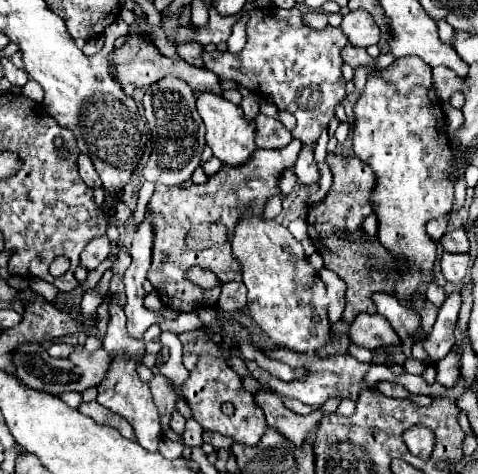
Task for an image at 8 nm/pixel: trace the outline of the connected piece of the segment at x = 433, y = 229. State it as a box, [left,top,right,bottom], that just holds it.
[426,215,448,241]

